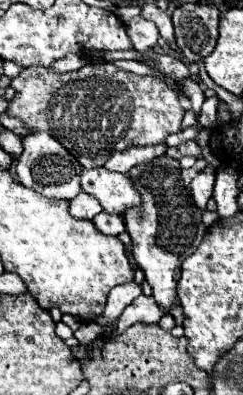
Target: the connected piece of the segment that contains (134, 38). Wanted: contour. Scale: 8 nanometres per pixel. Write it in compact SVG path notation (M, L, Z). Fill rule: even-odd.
M142 16L132 18L128 22L126 30L128 30L128 36L130 36L130 42L132 42L134 50L138 50L138 52L146 52L146 50L154 48L158 38L160 38L156 24L146 20L146 18L142 18Z

